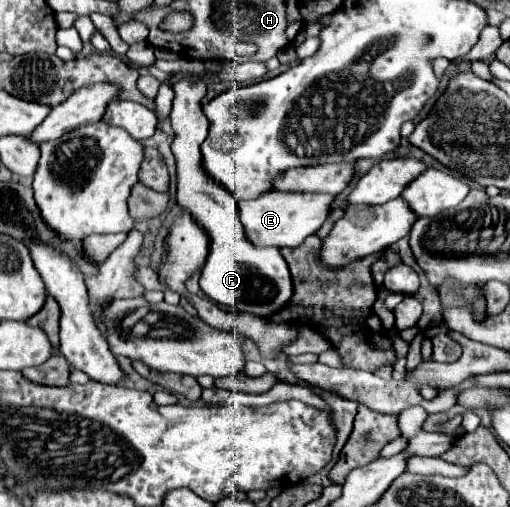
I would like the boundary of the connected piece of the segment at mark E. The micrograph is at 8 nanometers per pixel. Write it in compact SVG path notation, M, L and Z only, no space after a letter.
M269 191L257 199L239 201L245 235L249 235L249 241L255 247L277 247L277 249L279 247L297 247L303 243L305 237L309 237L323 225L333 199L335 199L333 195L323 195L323 193Z

